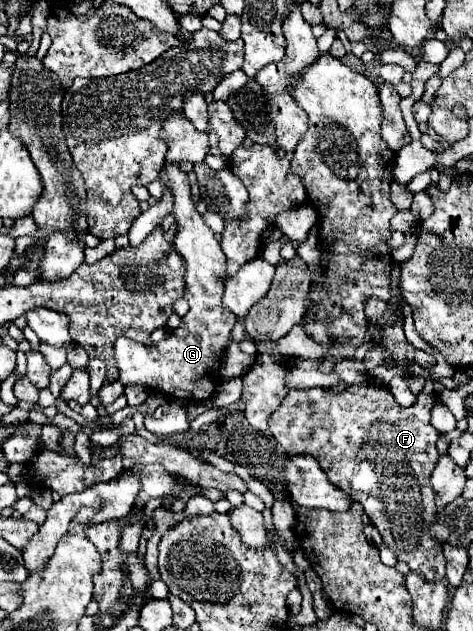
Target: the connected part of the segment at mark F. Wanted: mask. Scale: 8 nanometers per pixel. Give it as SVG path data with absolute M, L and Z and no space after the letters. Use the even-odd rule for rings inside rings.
M367 378L367 382L361 386L347 386L343 394L327 394L319 392L319 388L289 390L287 398L279 404L279 410L269 418L269 432L283 446L283 450L289 454L315 454L317 462L327 472L329 482L353 496L353 500L361 502L383 542L397 554L399 560L407 562L411 570L421 572L429 582L445 578L443 548L429 536L429 526L437 514L437 494L429 486L429 478L435 458L439 456L435 448L439 432L431 426L431 408L433 402L429 380L425 382L423 392L417 396L417 402L409 408L403 408L395 402L387 386L375 384L373 378Z

